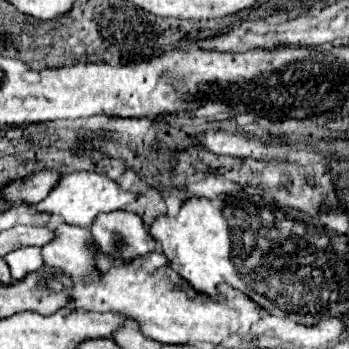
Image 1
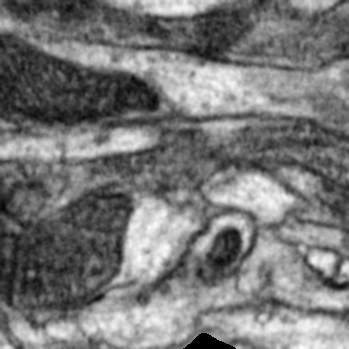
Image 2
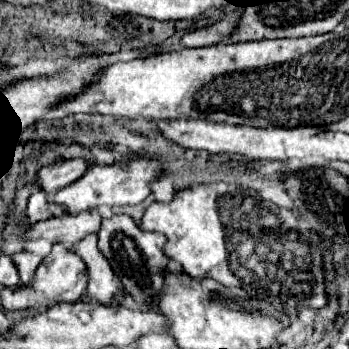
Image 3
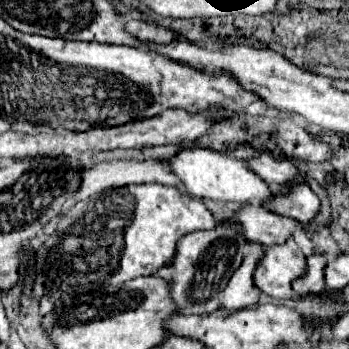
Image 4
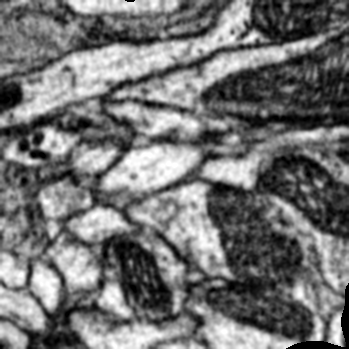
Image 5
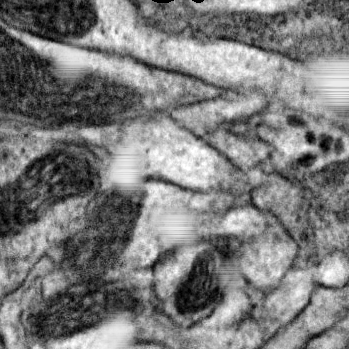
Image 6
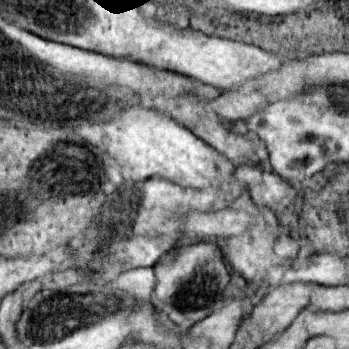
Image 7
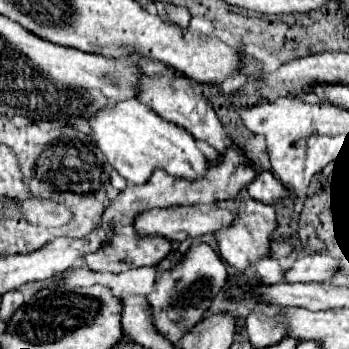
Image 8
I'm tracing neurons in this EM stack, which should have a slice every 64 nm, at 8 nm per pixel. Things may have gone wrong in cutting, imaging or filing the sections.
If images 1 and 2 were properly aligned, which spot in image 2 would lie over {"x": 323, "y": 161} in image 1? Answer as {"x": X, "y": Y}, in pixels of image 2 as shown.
{"x": 25, "y": 161}

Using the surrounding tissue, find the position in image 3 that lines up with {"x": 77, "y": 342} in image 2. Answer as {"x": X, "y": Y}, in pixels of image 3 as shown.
{"x": 271, "y": 342}

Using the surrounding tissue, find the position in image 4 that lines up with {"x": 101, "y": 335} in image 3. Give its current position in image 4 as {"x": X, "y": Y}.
{"x": 247, "y": 335}

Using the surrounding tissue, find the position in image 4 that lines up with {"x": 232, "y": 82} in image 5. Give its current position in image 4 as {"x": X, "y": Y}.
{"x": 116, "y": 82}

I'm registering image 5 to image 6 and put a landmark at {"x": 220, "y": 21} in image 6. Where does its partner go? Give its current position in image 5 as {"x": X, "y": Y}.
{"x": 128, "y": 21}

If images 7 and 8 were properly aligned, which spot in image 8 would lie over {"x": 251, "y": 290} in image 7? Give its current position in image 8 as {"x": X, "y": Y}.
{"x": 251, "y": 290}

